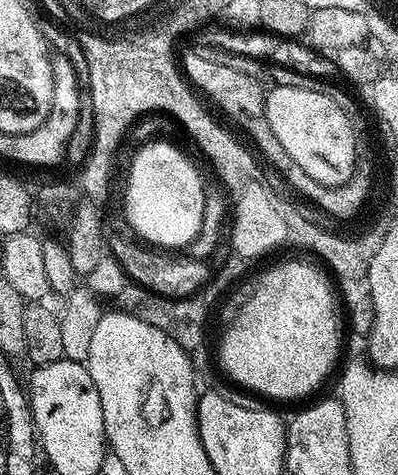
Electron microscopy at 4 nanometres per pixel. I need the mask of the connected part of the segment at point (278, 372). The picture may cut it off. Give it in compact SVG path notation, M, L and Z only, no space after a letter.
M283 262L280 264L280 266L273 267L272 270L269 271L268 274L264 276L263 283L261 283L260 286L257 287L256 290L252 292L251 299L249 299L248 302L244 304L243 311L241 311L240 314L236 316L235 323L233 323L232 326L228 328L227 335L224 336L223 343L221 343L219 346L219 358L221 361L223 361L224 372L227 373L228 376L231 377L233 381L240 382L241 385L248 386L249 389L256 390L257 393L264 394L264 396L267 398L303 398L306 396L306 394L313 393L314 390L317 389L318 386L321 385L322 382L326 380L327 373L330 372L331 365L334 364L335 357L337 357L339 354L339 314L337 311L335 311L335 296L337 300L336 291L335 294L333 291L331 291L331 286L329 283L327 283L326 276L323 275L322 272L319 271L317 267L310 266L310 264L307 262Z

